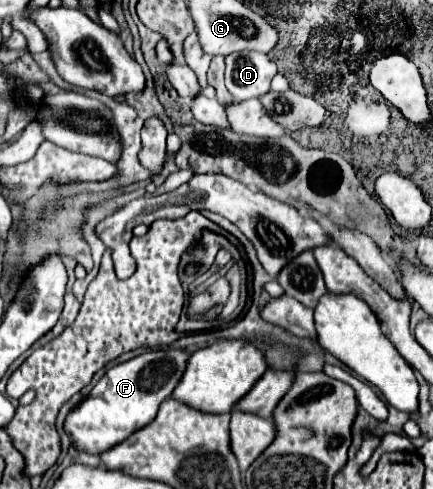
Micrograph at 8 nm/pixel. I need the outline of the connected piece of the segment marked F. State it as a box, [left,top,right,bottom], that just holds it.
[64,348,190,454]

